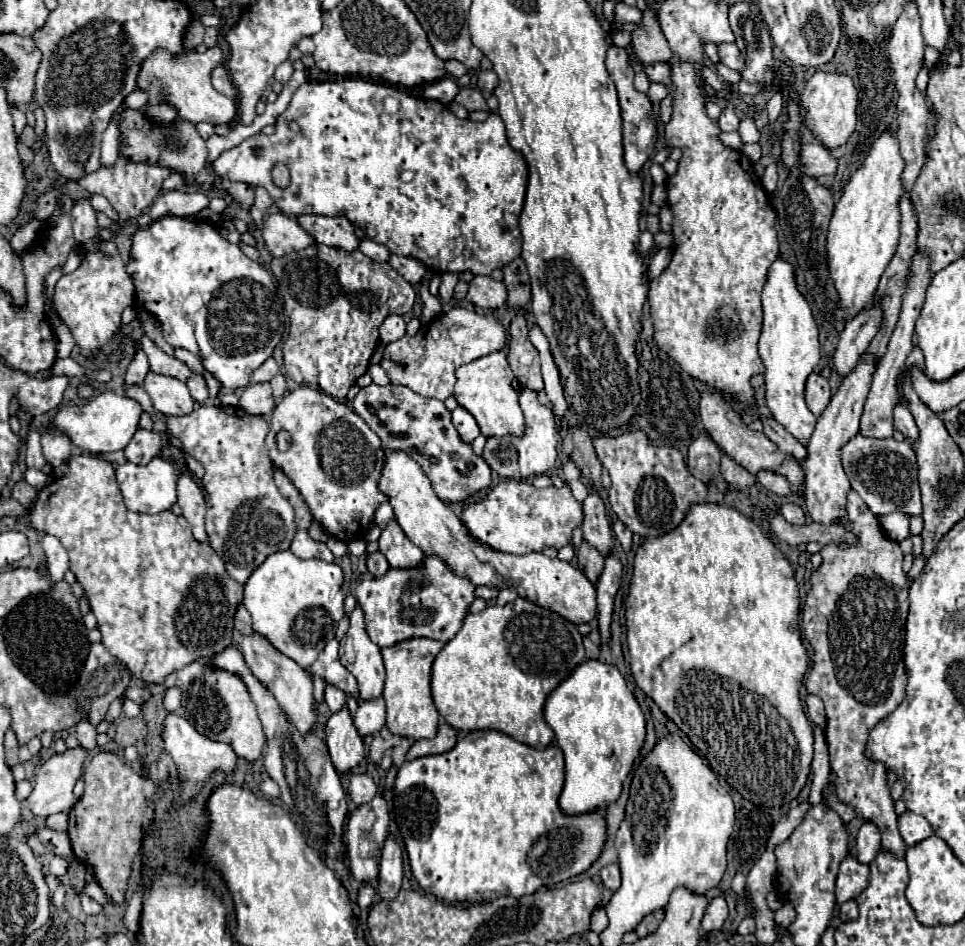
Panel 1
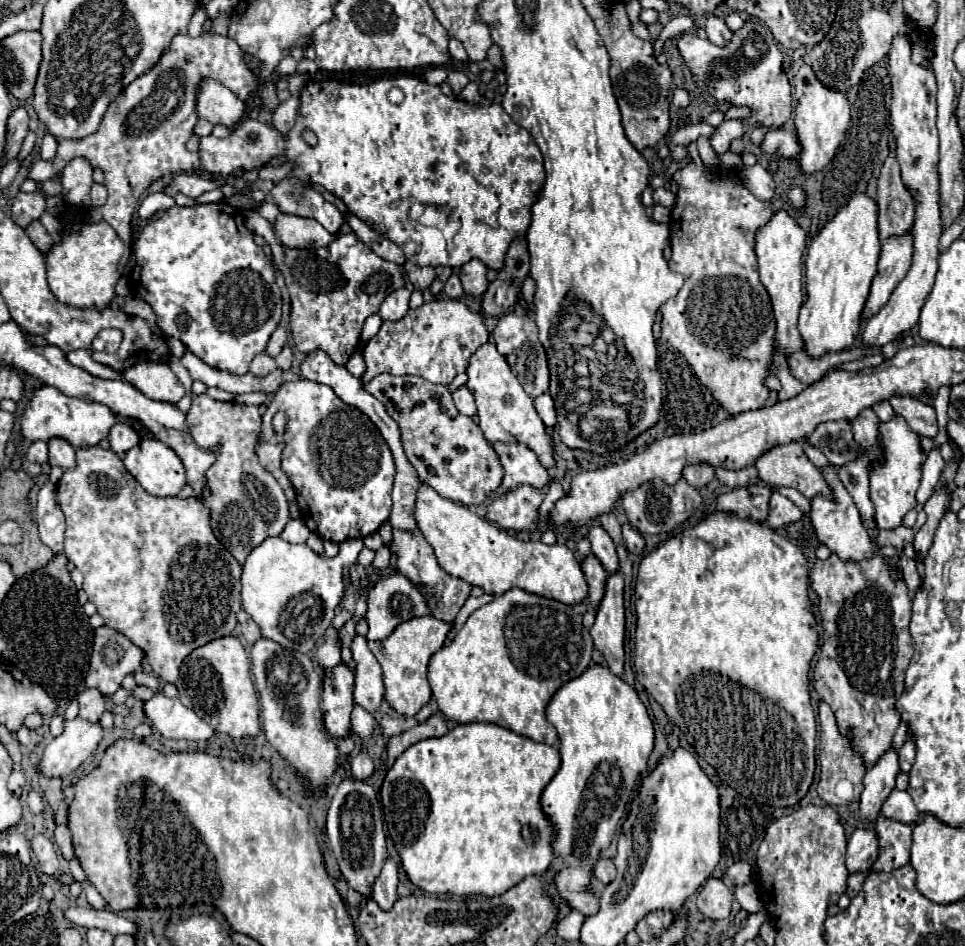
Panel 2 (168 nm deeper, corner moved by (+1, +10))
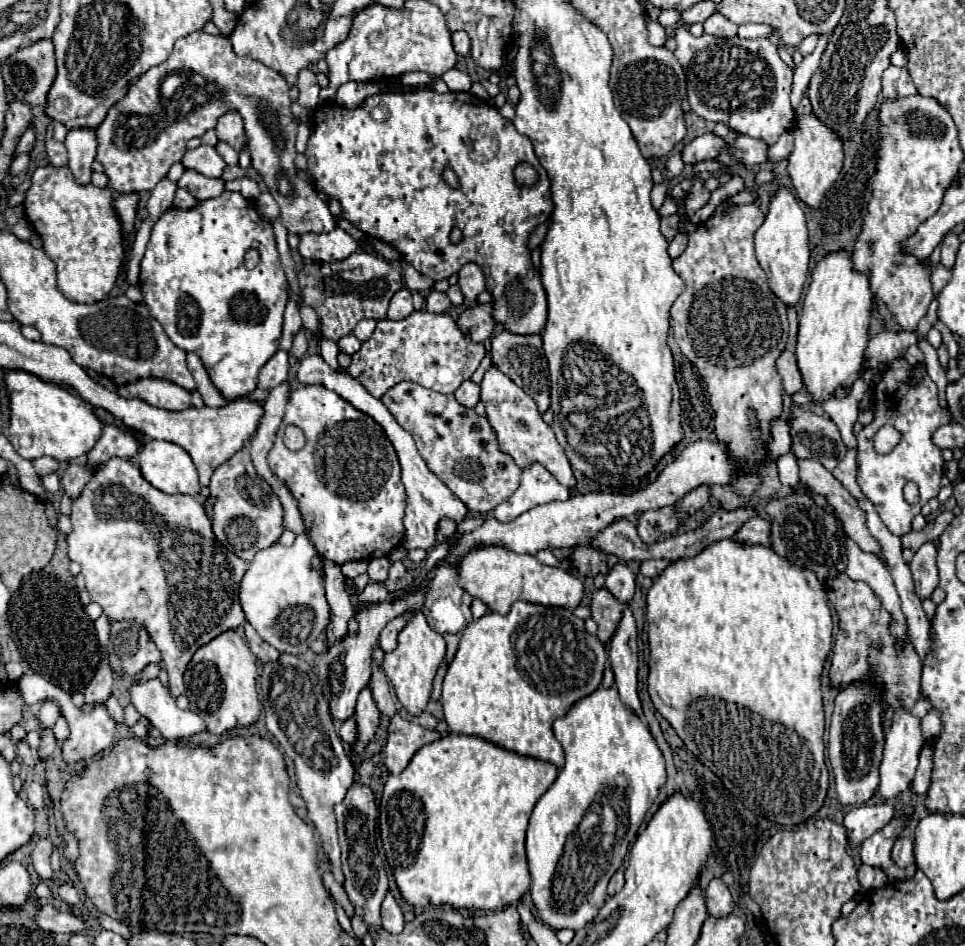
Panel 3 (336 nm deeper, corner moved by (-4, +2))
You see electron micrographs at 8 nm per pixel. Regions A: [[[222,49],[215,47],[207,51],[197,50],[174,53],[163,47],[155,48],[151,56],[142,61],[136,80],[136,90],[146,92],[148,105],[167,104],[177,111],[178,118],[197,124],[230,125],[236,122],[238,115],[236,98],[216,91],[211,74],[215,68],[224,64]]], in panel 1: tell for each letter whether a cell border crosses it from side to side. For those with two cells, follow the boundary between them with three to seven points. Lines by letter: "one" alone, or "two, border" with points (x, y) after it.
A: one

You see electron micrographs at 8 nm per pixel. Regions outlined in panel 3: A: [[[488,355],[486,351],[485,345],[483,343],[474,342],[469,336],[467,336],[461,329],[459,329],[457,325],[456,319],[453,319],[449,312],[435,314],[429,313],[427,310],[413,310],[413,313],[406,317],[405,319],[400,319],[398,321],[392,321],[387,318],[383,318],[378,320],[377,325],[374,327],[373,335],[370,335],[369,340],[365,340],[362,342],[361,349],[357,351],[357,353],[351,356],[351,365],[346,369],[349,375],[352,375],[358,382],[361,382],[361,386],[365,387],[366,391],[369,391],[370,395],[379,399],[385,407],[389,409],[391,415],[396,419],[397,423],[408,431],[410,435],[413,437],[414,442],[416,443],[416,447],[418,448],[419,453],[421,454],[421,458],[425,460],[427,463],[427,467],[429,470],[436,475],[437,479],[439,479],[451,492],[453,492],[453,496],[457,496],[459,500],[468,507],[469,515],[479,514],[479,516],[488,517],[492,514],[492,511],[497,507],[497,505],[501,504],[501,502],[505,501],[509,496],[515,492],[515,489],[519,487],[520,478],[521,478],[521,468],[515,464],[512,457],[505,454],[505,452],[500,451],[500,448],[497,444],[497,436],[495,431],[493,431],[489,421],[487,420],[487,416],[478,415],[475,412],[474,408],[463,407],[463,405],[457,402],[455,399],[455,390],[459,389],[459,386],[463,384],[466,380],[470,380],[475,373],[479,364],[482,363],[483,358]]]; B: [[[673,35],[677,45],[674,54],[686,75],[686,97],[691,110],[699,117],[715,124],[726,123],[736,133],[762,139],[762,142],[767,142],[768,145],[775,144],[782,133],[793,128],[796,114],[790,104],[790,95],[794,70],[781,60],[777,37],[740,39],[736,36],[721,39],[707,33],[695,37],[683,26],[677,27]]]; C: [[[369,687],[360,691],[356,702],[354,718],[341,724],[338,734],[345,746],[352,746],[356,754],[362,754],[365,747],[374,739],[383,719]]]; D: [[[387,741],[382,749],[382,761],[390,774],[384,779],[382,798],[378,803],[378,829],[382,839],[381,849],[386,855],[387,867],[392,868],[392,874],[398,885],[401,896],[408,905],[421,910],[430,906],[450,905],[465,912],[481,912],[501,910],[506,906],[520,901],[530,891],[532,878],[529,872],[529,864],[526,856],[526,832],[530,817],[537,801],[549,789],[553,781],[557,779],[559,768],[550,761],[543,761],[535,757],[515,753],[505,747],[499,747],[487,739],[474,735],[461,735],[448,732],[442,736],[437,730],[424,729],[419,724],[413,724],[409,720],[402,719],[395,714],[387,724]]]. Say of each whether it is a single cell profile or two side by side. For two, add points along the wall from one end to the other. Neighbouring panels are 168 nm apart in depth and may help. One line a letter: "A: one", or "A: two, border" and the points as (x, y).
A: two, border (453, 394), (433, 390), (412, 380), (403, 380), (397, 382), (380, 400)
B: one
C: two, border (354, 718), (353, 720), (357, 726), (357, 735), (352, 746)
D: two, border (441, 736), (425, 744), (399, 772), (390, 774)

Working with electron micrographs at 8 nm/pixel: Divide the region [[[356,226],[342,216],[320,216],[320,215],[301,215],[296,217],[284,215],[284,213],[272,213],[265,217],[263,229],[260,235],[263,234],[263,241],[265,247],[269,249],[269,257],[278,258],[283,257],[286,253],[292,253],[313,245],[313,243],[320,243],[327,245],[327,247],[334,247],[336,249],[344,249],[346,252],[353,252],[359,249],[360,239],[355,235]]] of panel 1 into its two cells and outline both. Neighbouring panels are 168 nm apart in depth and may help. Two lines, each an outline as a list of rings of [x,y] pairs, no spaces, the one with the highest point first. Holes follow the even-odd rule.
[[[281,212],[265,217],[260,231],[260,235],[262,234],[271,258],[283,257],[286,253],[305,249],[316,242],[300,227],[296,217]]]
[[[301,215],[297,222],[313,237],[316,243],[353,252],[359,249],[360,239],[355,235],[356,226],[342,216]]]

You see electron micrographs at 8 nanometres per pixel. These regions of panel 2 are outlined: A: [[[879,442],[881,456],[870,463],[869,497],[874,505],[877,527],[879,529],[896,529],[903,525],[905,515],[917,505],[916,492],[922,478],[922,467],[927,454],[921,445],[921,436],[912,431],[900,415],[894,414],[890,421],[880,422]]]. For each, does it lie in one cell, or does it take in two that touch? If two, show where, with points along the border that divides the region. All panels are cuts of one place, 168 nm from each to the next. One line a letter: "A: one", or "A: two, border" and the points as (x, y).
A: one

